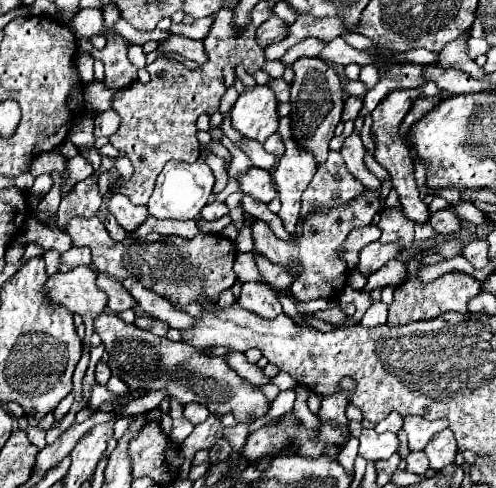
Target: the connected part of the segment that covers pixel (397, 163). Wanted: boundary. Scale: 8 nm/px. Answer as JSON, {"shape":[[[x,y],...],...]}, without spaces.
{"shape":[[[432,81],[425,83],[418,89],[403,89],[403,91],[393,91],[389,93],[379,105],[377,109],[373,111],[373,131],[375,131],[375,159],[381,167],[385,167],[391,175],[391,183],[393,183],[393,189],[397,191],[399,195],[399,201],[401,201],[401,209],[405,213],[407,219],[411,219],[413,223],[427,223],[429,219],[429,209],[427,205],[421,201],[419,197],[419,189],[417,189],[417,183],[415,183],[415,177],[413,177],[413,161],[411,161],[411,155],[409,155],[409,149],[407,145],[403,143],[403,139],[399,137],[399,125],[403,121],[403,117],[407,115],[413,99],[420,93],[425,95],[437,96],[439,94],[439,88]]]}

